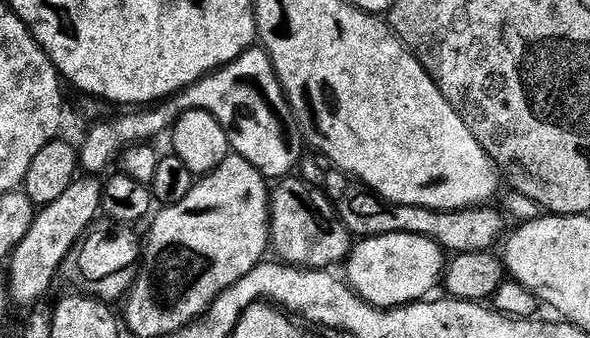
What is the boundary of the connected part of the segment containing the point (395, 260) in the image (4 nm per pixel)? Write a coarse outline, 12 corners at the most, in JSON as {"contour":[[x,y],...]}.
{"contour":[[417,234],[360,238],[346,282],[369,306],[427,299],[446,254]]}

